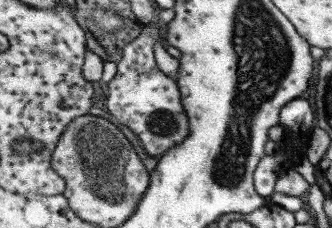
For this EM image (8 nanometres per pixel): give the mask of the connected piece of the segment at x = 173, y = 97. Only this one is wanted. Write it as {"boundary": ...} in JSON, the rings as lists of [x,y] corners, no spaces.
{"boundary":[[[145,25],[139,38],[124,49],[121,62],[116,63],[116,73],[107,82],[107,98],[100,98],[104,107],[138,136],[149,156],[155,158],[169,153],[190,136],[190,119],[181,87],[176,80],[163,74],[155,62],[155,43],[160,38],[157,25]]]}

